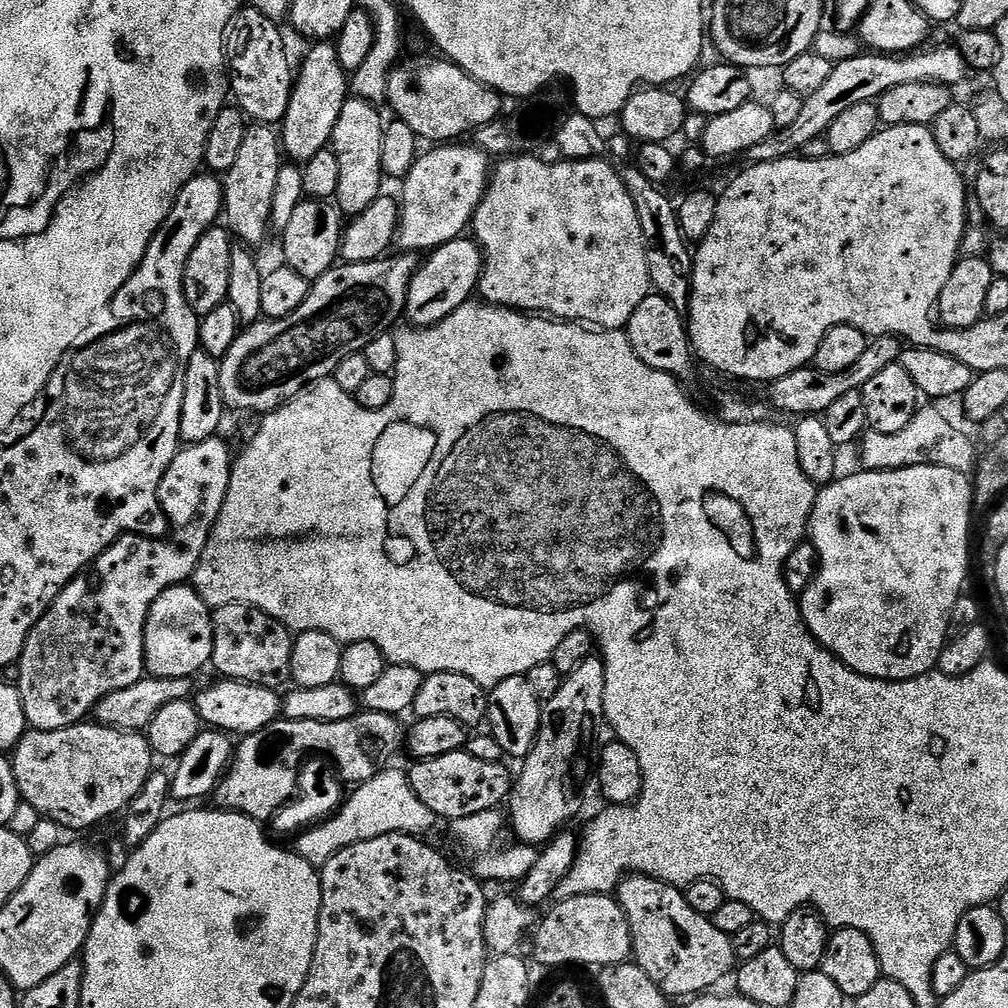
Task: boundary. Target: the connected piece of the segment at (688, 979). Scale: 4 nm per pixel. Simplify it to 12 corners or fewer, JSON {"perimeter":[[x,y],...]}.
{"perimeter":[[632,874],[635,963],[665,996],[733,975],[733,937],[681,889]]}

